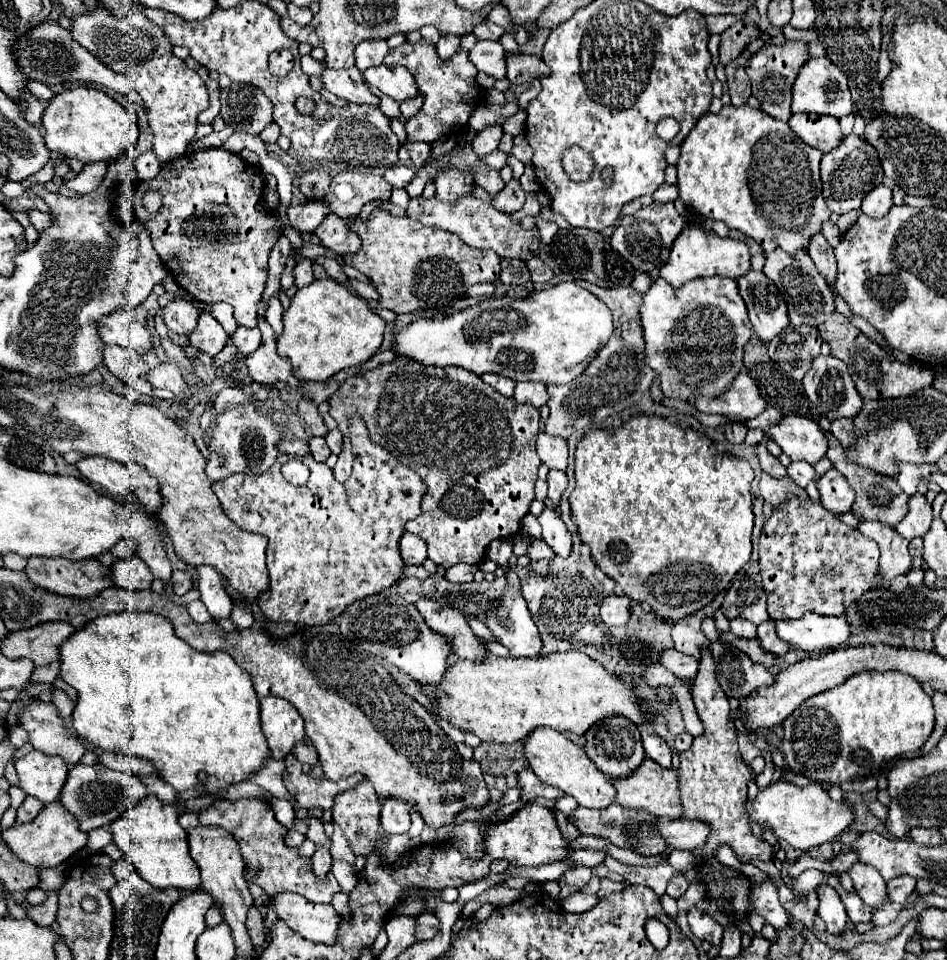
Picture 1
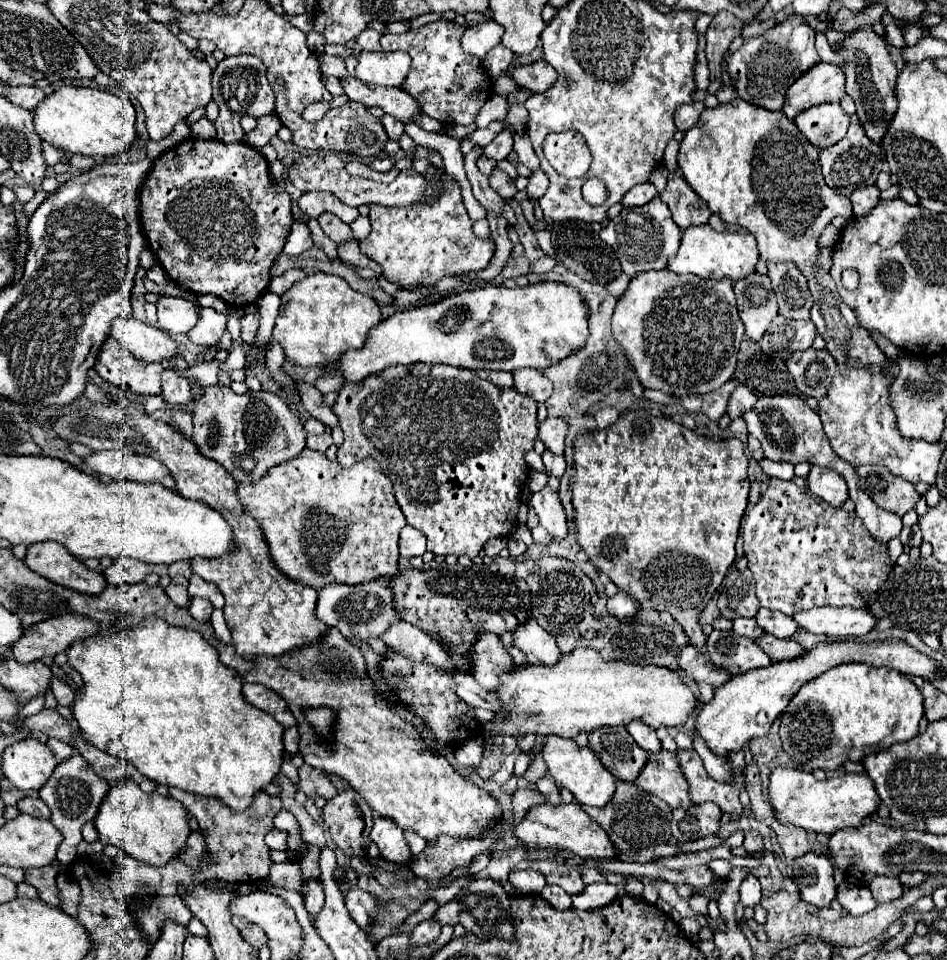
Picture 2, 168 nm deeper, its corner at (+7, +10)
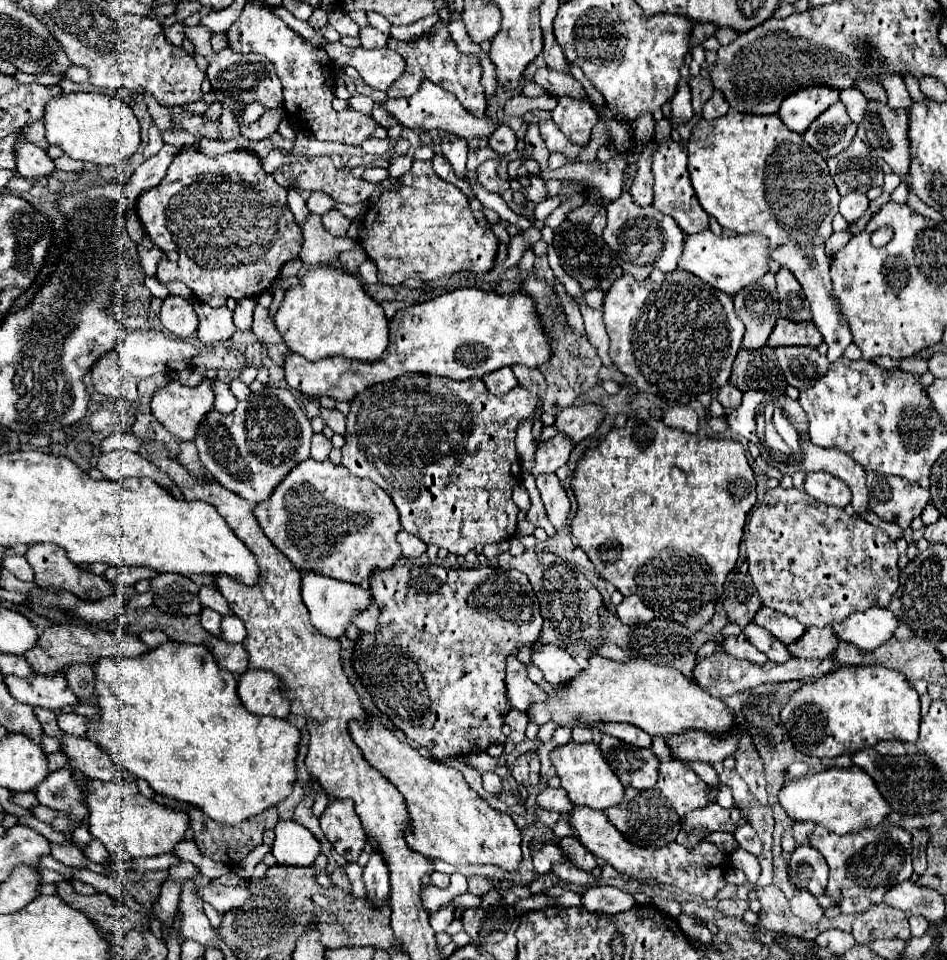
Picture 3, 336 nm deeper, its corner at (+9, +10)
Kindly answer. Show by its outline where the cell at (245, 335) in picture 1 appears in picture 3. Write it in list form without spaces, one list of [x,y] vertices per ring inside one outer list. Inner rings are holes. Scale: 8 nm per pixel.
[[[256,305],[254,311],[254,325],[252,333],[260,343],[282,343],[282,335],[274,325],[274,319],[268,315],[268,309],[262,305]]]

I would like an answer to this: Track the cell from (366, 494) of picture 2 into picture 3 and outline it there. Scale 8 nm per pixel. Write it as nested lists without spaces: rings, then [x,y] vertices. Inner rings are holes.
[[[306,459],[306,463],[296,465],[288,473],[288,477],[276,487],[270,499],[254,509],[254,515],[264,535],[272,541],[272,545],[280,549],[300,571],[314,571],[332,579],[360,585],[368,581],[374,567],[388,569],[402,555],[402,549],[396,541],[396,535],[402,529],[400,515],[390,495],[384,489],[380,489],[374,481],[360,479],[352,475],[344,465],[334,465],[328,459]]]

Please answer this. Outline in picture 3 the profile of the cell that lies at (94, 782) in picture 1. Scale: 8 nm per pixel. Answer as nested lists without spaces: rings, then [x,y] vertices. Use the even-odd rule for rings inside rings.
[[[60,769],[50,773],[36,789],[36,797],[40,805],[46,805],[56,811],[72,813],[74,819],[82,821],[88,815],[88,809],[84,805],[84,795],[76,787],[70,769]]]

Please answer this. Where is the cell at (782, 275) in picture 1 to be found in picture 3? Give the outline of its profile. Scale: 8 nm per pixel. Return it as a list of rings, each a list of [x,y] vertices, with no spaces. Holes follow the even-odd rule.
[[[780,269],[776,275],[778,283],[778,301],[780,301],[780,315],[790,321],[810,321],[810,305],[806,295],[802,295],[800,283],[788,269]]]

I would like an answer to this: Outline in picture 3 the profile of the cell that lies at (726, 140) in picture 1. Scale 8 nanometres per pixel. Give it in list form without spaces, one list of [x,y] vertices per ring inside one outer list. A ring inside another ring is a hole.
[[[728,111],[714,121],[700,119],[686,149],[690,179],[702,209],[716,217],[724,229],[738,235],[760,233],[770,239],[772,259],[792,271],[802,285],[812,307],[812,321],[824,335],[828,359],[834,363],[852,343],[852,337],[832,295],[830,257],[824,251],[840,203],[826,161],[804,143],[802,135],[786,129],[778,115],[744,115],[738,111]]]

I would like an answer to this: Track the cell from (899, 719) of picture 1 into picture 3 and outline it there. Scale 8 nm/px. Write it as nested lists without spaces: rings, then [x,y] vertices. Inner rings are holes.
[[[882,665],[838,667],[792,691],[780,717],[798,751],[824,759],[852,755],[858,749],[874,747],[882,739],[916,741],[920,729],[920,697],[900,671]]]

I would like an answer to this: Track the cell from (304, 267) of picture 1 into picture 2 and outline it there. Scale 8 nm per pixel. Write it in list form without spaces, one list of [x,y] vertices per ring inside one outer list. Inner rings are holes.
[[[294,223],[292,233],[284,245],[284,253],[286,255],[300,255],[310,247],[312,247],[312,237],[310,237],[308,225],[306,223]]]

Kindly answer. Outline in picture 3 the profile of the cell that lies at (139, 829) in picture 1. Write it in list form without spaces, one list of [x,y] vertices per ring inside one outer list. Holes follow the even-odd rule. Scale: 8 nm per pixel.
[[[98,779],[88,781],[86,783],[86,807],[90,811],[90,815],[88,815],[88,829],[90,829],[92,837],[98,839],[112,853],[126,851],[132,857],[164,855],[164,853],[170,853],[174,849],[174,845],[184,839],[184,831],[188,829],[188,815],[184,811],[174,811],[174,809],[158,805],[156,801],[144,797],[136,789],[136,783],[128,783],[124,779],[110,781],[110,783],[108,781],[98,781]]]

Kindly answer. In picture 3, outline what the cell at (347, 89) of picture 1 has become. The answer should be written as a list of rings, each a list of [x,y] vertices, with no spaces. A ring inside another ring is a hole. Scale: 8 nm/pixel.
[[[426,81],[422,83],[422,87],[408,99],[388,99],[386,103],[386,109],[388,113],[392,113],[400,125],[404,127],[410,127],[410,129],[444,129],[448,133],[454,133],[454,135],[460,135],[460,137],[490,137],[500,125],[502,121],[494,119],[494,117],[474,117],[470,115],[460,103],[458,99],[450,93],[450,91],[444,91],[442,87]]]

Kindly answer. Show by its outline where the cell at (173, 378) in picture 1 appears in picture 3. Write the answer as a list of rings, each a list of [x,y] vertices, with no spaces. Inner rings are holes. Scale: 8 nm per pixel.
[[[204,377],[204,381],[198,387],[184,387],[176,381],[172,381],[170,385],[166,385],[164,389],[158,389],[152,397],[152,415],[158,419],[158,423],[170,431],[172,435],[180,437],[182,441],[192,441],[198,425],[202,423],[202,419],[206,417],[206,413],[212,409],[214,405],[214,391],[212,391],[212,379]]]

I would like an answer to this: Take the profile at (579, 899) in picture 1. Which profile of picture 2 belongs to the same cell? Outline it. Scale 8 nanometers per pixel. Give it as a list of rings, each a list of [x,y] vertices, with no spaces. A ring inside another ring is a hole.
[[[592,883],[592,885],[584,887],[582,893],[572,897],[572,907],[574,909],[582,909],[582,911],[590,911],[590,909],[598,909],[598,907],[604,907],[604,905],[612,903],[620,895],[624,895],[624,887],[622,885]]]

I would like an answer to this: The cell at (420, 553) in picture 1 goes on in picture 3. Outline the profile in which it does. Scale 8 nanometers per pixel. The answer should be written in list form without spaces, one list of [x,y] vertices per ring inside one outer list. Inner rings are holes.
[[[400,531],[398,533],[398,543],[400,543],[400,547],[402,547],[402,555],[406,557],[406,559],[418,559],[420,555],[424,555],[426,553],[426,543],[422,543],[418,537],[414,537],[414,535],[410,535],[408,531]]]

